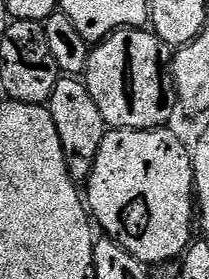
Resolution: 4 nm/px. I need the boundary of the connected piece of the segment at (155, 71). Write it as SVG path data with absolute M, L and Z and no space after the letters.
M146 28L118 30L91 49L84 81L109 129L154 130L169 123L176 111L169 70L173 55L171 47Z

